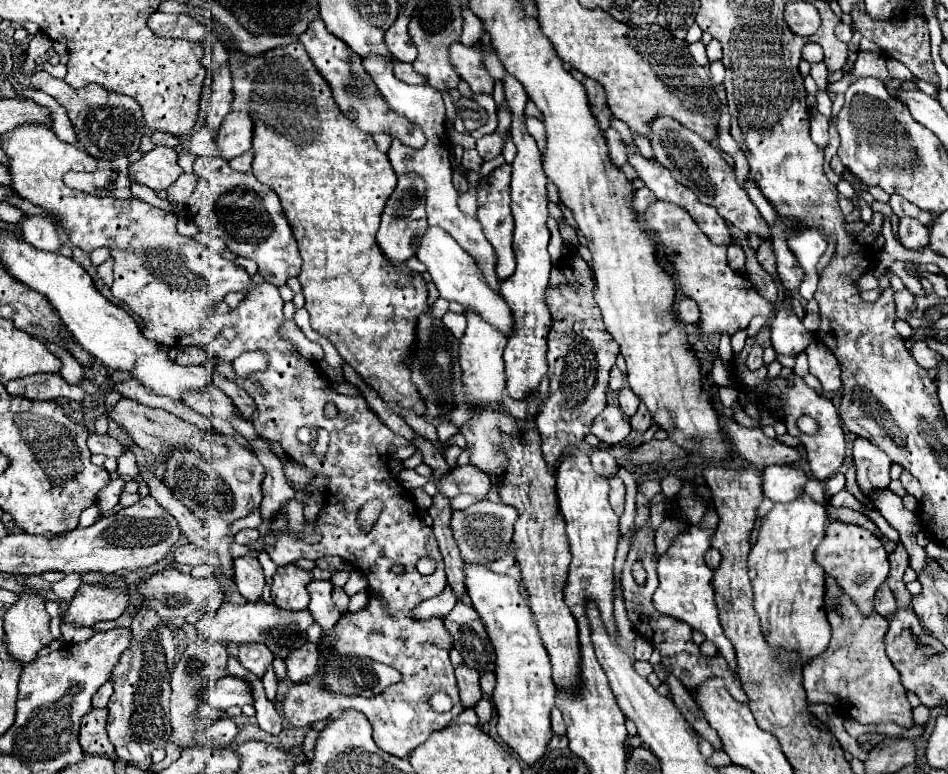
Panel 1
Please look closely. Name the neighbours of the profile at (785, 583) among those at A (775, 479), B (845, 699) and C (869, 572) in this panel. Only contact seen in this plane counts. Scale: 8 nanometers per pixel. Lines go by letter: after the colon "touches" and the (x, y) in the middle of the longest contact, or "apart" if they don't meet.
A: touches (791, 500)
B: touches (827, 621)
C: touches (817, 547)

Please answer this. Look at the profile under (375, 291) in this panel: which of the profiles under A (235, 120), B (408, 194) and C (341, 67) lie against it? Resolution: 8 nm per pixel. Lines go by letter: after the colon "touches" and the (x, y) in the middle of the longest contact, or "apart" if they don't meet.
A: touches (251, 121)
B: touches (378, 229)
C: touches (331, 90)

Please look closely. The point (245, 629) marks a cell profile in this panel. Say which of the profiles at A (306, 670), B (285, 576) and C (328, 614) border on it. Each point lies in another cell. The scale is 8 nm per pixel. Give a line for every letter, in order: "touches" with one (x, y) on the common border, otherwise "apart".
A: touches (295, 649)
B: touches (288, 610)
C: touches (311, 614)

